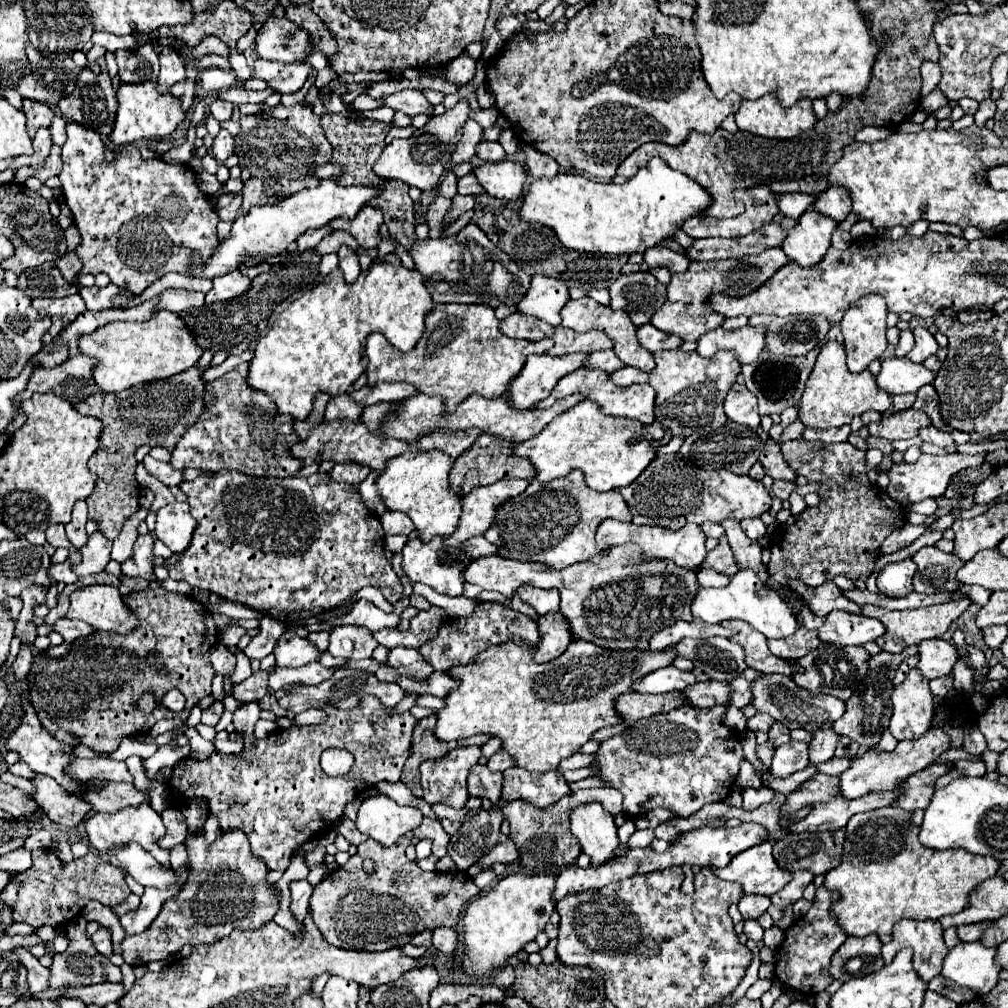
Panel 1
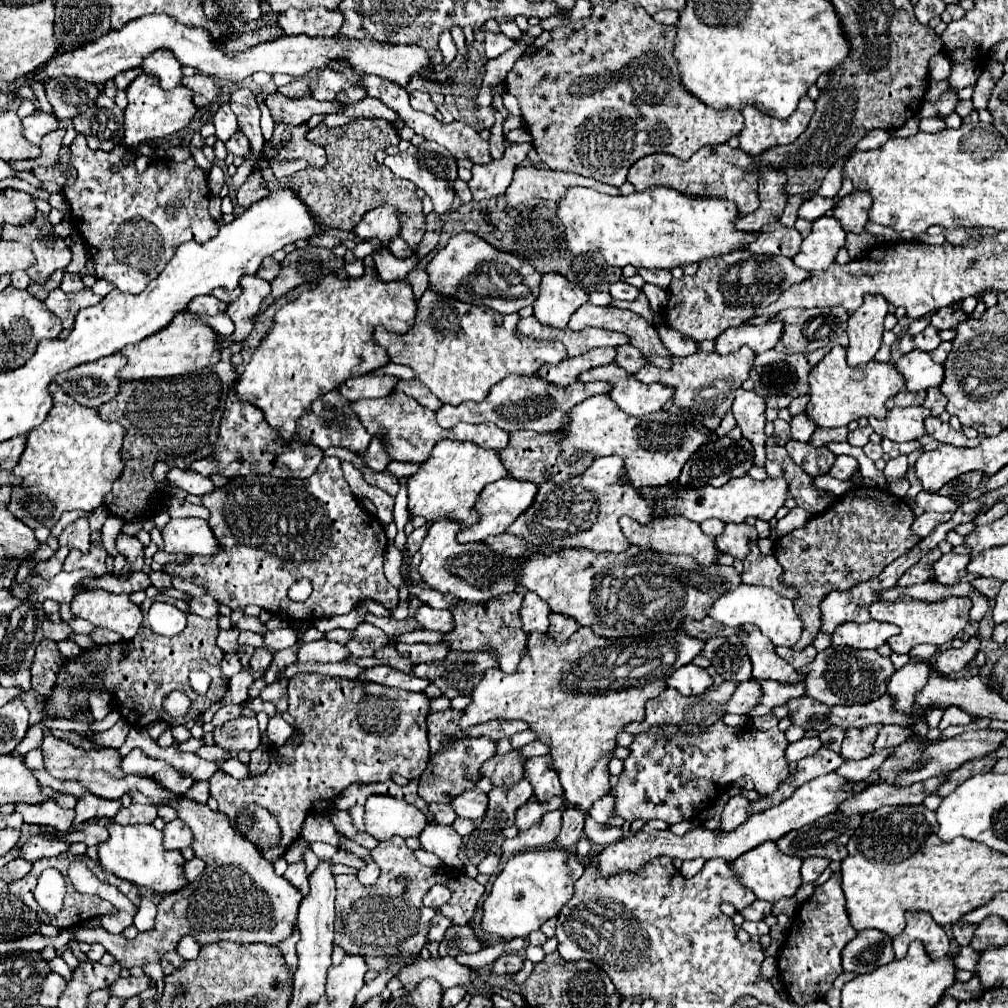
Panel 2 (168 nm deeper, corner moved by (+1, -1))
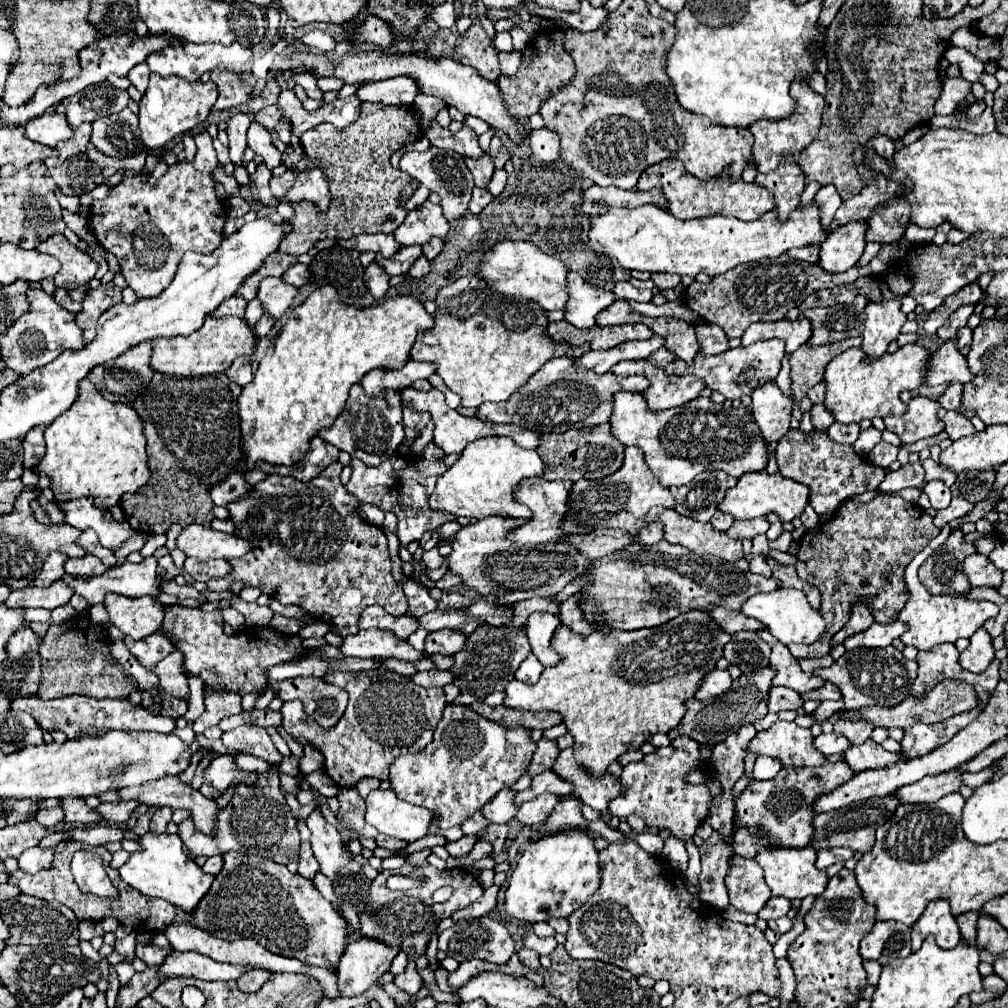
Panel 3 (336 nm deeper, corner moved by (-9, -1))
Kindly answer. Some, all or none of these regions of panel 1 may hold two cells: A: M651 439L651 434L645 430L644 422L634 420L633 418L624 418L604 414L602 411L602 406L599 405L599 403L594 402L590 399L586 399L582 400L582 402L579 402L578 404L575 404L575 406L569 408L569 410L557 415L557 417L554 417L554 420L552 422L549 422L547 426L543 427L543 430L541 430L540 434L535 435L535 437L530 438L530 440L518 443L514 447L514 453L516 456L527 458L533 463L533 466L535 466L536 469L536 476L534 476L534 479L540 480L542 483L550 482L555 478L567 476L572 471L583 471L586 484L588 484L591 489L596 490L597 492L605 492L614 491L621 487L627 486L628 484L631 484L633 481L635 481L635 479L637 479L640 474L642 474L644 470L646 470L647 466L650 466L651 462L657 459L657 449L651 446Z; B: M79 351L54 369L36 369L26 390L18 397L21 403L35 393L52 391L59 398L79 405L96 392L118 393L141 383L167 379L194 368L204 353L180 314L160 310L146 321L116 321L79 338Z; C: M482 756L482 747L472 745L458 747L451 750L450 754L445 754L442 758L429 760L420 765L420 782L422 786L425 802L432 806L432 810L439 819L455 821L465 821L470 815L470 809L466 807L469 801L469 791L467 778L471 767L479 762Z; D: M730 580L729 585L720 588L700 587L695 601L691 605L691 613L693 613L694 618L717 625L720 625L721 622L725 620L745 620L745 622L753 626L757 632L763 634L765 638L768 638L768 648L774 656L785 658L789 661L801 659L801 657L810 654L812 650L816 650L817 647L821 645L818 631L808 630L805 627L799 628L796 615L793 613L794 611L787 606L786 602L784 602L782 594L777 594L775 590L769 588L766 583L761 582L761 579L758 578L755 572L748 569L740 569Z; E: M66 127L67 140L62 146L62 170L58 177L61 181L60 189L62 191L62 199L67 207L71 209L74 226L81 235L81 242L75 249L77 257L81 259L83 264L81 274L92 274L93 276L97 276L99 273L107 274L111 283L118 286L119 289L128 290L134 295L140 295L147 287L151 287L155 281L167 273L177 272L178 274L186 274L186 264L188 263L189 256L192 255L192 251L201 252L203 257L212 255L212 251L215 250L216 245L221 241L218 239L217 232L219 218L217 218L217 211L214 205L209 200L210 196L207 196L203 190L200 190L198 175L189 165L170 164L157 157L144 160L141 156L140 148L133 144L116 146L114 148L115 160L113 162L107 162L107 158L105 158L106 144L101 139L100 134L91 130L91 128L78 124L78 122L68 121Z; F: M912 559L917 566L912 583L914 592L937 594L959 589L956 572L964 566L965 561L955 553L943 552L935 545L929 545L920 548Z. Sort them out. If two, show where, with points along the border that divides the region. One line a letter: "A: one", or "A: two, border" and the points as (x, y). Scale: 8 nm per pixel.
A: one
B: two, border (80, 353), (90, 354), (98, 361), (94, 367), (93, 379), (100, 390)
C: two, border (465, 806), (456, 808), (439, 802), (432, 807)
D: two, border (798, 629), (789, 636), (768, 639)
E: one
F: one

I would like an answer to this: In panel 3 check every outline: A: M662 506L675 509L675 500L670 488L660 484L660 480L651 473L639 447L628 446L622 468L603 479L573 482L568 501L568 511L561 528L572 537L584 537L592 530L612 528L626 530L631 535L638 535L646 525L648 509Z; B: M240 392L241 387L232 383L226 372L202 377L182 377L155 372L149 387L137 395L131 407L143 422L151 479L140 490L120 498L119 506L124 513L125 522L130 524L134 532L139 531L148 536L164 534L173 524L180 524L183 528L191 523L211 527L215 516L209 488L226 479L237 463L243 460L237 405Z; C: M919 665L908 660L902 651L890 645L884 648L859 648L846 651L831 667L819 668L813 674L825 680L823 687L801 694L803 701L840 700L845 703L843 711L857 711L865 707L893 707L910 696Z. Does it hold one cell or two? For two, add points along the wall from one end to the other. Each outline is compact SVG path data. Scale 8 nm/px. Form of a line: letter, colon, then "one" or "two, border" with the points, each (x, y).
A: one
B: one
C: two, border (825, 681), (831, 682), (840, 691), (843, 699)

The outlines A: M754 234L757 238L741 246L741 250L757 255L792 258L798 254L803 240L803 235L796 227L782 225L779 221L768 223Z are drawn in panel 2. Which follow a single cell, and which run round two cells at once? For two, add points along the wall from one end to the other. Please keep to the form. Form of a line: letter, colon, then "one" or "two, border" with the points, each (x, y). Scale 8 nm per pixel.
A: one

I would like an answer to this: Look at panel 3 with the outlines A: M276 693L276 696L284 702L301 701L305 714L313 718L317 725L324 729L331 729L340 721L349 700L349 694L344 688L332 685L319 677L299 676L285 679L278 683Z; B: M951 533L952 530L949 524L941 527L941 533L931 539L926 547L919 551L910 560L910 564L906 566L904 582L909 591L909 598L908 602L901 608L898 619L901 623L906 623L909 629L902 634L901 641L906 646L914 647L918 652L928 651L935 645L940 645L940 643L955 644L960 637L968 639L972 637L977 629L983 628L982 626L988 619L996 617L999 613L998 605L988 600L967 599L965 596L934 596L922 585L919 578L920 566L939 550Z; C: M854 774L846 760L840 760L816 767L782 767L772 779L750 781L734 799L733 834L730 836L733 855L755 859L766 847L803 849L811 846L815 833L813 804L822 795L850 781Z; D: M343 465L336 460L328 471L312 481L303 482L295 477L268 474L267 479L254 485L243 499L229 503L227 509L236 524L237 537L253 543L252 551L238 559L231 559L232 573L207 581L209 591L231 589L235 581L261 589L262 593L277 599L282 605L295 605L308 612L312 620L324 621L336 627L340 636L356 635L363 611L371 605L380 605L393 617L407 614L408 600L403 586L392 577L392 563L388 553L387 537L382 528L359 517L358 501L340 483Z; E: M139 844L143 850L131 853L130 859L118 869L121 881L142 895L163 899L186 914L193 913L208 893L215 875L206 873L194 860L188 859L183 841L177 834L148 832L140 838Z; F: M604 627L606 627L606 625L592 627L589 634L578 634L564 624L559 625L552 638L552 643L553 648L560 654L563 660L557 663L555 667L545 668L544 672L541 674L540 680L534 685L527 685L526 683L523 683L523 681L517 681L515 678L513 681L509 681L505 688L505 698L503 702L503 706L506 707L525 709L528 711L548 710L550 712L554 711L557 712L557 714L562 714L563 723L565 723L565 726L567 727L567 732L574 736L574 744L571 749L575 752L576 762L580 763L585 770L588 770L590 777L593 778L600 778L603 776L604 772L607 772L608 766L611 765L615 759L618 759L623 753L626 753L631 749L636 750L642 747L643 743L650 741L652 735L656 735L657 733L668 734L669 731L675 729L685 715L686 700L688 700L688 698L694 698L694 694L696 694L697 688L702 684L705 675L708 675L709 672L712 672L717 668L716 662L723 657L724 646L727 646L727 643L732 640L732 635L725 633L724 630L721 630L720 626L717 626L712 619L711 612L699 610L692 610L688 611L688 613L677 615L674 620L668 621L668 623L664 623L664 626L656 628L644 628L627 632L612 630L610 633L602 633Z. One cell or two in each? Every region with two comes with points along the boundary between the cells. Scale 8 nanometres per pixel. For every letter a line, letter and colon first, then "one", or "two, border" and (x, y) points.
A: one
B: one
C: one
D: one
E: one
F: one

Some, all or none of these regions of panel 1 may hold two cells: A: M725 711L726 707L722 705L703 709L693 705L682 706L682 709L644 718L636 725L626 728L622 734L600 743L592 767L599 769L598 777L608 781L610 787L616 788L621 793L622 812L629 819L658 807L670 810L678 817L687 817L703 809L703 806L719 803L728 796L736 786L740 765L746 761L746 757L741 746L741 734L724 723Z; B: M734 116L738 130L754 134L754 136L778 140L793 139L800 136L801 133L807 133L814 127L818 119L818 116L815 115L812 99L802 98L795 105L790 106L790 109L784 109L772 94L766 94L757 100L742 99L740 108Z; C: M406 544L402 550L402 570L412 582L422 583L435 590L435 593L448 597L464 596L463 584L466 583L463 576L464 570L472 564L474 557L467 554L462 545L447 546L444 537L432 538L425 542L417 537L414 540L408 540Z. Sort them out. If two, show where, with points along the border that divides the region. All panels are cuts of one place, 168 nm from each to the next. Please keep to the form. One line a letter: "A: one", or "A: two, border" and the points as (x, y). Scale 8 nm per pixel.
A: one
B: one
C: one

